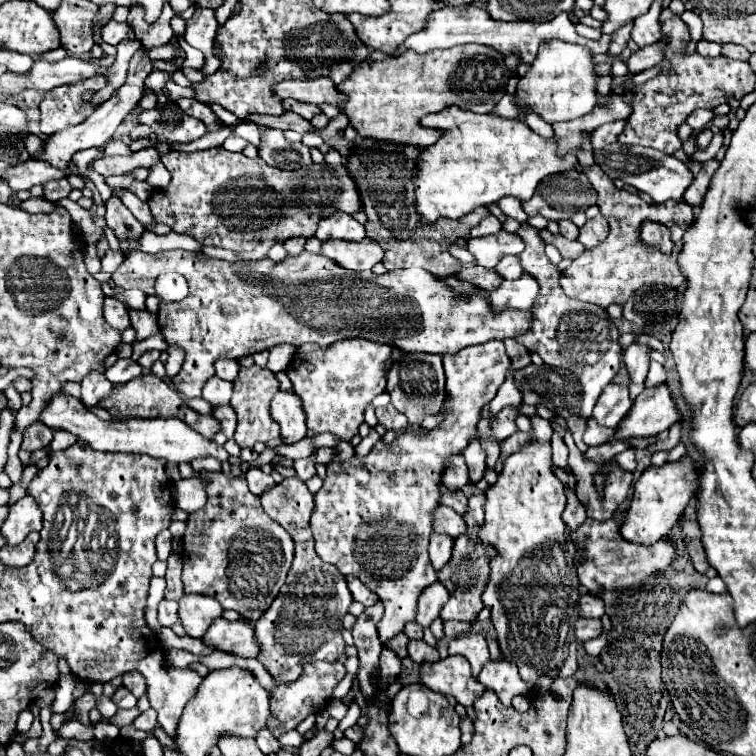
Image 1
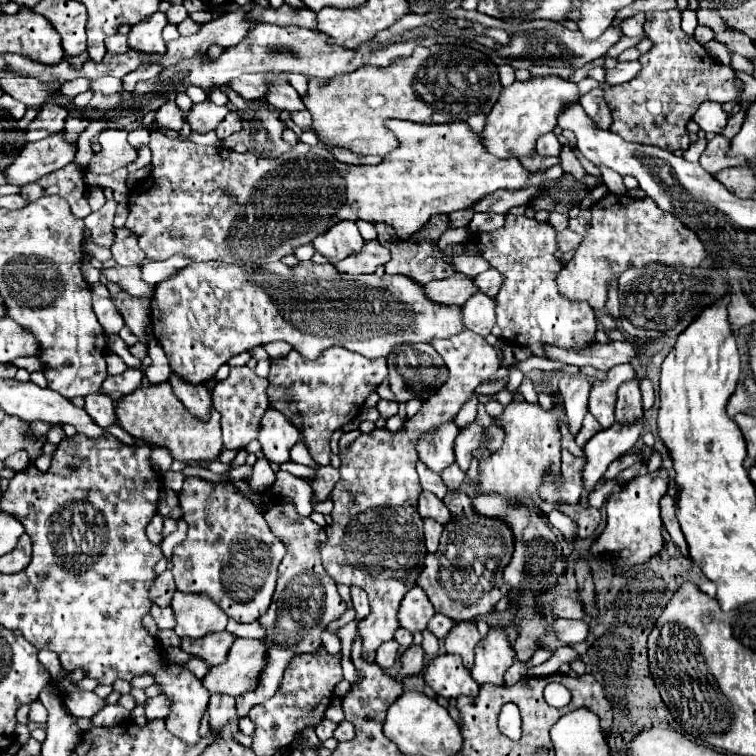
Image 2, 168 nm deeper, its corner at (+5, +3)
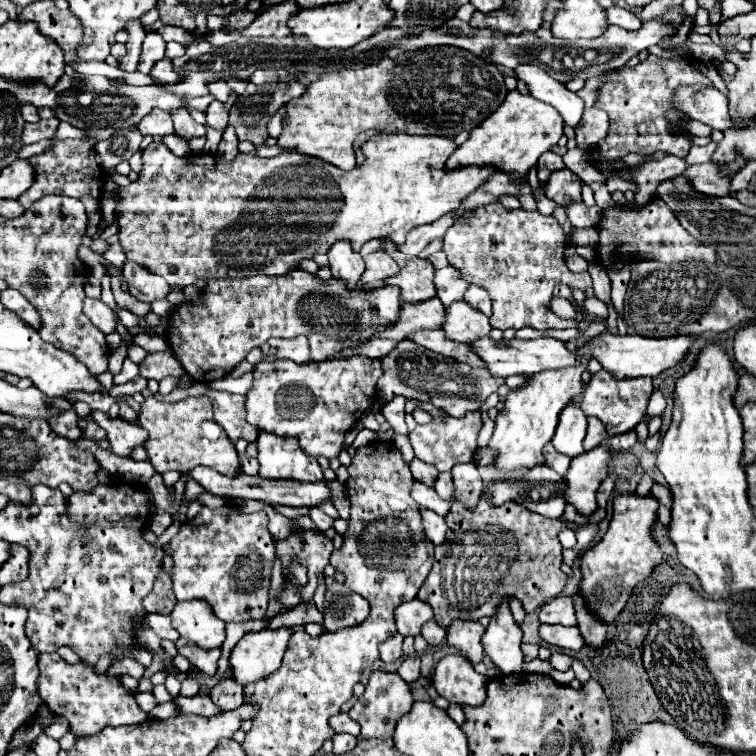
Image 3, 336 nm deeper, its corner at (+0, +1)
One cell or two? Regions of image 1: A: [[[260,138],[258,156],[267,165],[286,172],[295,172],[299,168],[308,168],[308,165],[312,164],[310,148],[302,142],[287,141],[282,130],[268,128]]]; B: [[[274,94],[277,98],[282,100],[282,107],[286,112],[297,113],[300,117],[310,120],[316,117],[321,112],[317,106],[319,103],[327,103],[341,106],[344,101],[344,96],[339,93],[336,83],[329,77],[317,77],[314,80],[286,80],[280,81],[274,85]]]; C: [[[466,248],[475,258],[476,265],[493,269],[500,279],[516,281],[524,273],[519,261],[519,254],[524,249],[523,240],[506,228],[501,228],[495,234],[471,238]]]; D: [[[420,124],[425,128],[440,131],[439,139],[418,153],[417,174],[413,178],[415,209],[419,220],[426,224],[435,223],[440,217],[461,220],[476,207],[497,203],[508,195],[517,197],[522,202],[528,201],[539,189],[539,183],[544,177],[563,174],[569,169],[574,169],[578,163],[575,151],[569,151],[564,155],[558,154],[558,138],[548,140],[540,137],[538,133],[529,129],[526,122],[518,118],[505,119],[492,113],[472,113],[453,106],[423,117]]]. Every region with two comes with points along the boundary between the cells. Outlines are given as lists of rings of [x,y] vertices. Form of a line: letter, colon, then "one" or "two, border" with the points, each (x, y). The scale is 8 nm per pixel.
A: one
B: two, border (282, 100), (292, 97), (296, 100), (316, 104)
C: two, border (518, 256), (512, 254), (504, 256), (493, 269)
D: one

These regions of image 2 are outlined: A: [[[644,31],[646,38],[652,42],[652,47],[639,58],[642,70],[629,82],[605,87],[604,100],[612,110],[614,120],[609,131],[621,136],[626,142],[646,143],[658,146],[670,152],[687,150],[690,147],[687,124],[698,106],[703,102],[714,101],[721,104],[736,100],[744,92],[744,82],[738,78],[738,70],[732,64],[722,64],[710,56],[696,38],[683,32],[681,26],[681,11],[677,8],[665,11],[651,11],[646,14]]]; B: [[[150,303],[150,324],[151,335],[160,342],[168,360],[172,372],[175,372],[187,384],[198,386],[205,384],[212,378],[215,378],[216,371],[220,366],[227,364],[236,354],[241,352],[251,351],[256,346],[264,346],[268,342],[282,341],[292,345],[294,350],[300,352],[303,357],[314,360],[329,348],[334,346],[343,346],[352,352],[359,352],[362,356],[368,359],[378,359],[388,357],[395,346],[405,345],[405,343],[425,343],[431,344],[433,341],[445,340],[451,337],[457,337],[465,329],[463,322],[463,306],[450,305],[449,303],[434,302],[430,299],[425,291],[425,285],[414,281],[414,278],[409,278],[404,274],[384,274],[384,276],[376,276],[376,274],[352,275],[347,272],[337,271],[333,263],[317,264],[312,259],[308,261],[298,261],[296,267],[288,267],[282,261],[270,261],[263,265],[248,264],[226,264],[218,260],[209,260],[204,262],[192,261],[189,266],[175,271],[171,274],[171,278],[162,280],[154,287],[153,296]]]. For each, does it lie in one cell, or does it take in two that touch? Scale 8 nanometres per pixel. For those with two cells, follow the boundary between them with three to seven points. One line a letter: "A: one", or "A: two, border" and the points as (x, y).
A: one
B: one

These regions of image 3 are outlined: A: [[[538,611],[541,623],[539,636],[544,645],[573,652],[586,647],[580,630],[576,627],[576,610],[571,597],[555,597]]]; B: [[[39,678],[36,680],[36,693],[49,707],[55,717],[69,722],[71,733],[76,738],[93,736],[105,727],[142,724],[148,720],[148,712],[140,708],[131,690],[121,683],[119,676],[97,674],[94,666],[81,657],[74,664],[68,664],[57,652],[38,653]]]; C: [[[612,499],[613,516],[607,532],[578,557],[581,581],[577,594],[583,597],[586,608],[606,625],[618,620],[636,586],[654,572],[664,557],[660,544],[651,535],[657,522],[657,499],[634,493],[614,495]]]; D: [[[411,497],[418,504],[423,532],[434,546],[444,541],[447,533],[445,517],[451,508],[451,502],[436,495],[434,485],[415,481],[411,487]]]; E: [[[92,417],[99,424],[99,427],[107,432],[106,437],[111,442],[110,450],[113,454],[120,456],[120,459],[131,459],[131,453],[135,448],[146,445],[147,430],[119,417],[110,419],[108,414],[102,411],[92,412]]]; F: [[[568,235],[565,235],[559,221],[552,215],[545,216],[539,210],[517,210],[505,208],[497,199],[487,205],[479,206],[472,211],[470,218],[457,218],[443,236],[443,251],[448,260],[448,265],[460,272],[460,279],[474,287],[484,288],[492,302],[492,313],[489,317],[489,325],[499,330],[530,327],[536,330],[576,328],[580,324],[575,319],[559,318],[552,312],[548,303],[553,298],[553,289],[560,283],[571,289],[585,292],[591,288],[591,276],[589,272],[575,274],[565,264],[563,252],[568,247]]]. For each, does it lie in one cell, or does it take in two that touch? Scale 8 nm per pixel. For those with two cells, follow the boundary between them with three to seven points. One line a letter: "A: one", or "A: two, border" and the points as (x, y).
A: two, border (541, 624), (559, 623), (561, 625), (575, 626)
B: one
C: one
D: two, border (418, 505), (428, 507), (444, 517)
E: one
F: one

